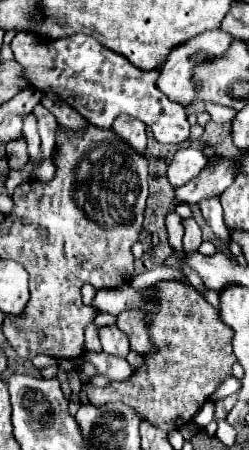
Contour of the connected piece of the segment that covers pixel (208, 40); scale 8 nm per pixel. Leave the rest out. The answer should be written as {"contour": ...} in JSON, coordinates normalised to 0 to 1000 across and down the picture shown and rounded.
{"contour":[[[884,64],[819,69],[811,78],[723,96],[683,113],[675,136],[651,149],[651,162],[635,171],[635,198],[691,224],[723,233],[763,233],[771,224],[787,224],[787,207],[763,184],[779,144],[819,131],[884,127],[900,113],[916,113],[924,96],[932,82]]]}

